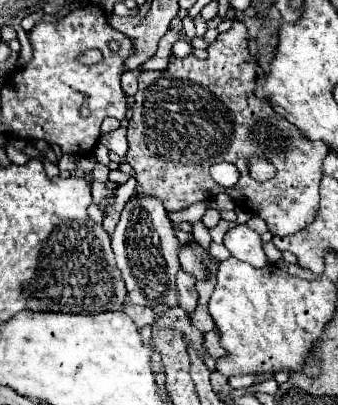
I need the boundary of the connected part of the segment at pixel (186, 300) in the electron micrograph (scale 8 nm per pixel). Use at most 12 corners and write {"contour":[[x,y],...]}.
{"contour":[[177,273],[179,305],[191,315],[197,305],[195,279]]}

